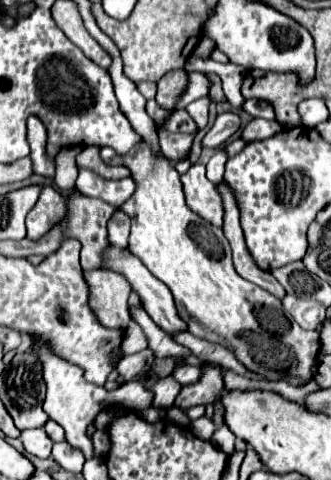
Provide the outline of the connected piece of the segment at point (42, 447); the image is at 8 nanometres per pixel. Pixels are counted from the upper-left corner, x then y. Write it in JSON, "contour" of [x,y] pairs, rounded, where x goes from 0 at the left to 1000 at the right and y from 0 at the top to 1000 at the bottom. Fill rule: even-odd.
{"contour":[[[79,894],[66,898],[60,906],[60,919],[73,923],[73,935],[91,944],[91,948],[109,948],[121,956],[139,956],[151,952],[151,940],[157,940],[157,915],[139,906],[133,894]]]}

